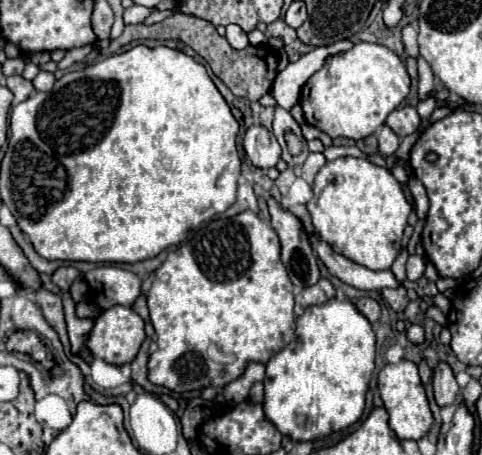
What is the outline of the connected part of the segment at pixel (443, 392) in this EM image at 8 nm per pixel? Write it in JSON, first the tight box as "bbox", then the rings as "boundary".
{"bbox":[432,361,460,407],"boundary":[[[442,361],[442,363],[436,365],[434,377],[432,377],[432,387],[434,387],[434,399],[440,407],[450,405],[458,399],[460,387],[458,387],[458,383],[454,379],[454,373],[452,373],[448,363]]]}

